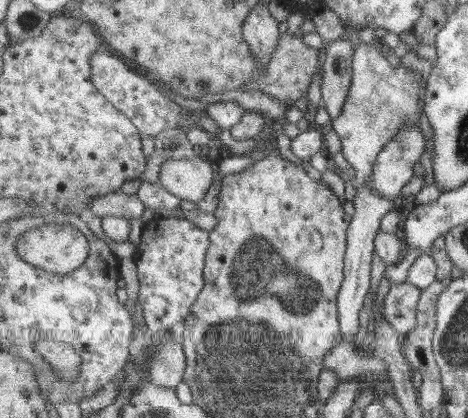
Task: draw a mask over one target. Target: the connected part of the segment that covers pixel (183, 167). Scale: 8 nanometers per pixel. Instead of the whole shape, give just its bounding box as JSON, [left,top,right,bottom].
[159,156,215,203]

